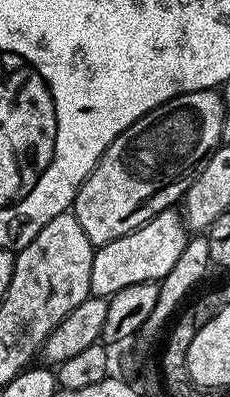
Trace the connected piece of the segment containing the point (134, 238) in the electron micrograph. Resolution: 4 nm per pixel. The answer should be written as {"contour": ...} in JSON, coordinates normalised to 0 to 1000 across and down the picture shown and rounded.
{"contour":[[[717,524],[622,569],[435,617],[396,660],[391,738],[409,746],[496,746],[535,720],[587,720],[604,710],[691,710],[743,690],[743,670],[796,640],[796,620],[830,599],[783,531]]]}

